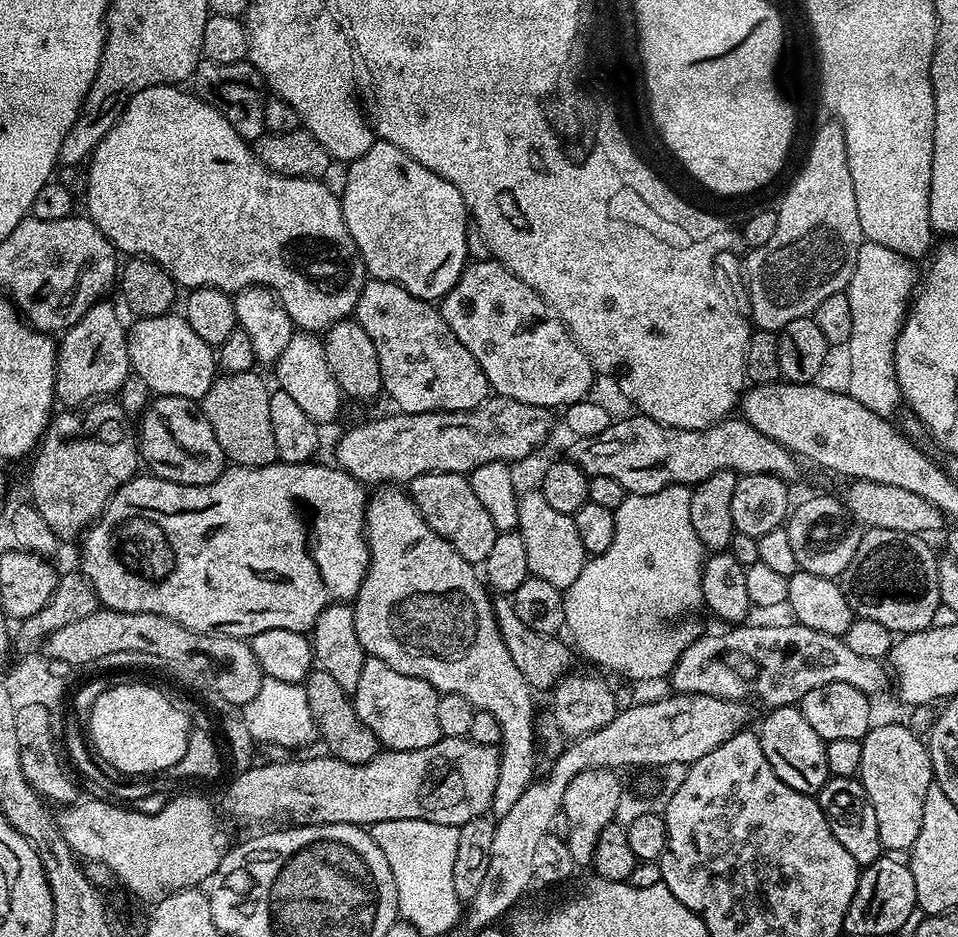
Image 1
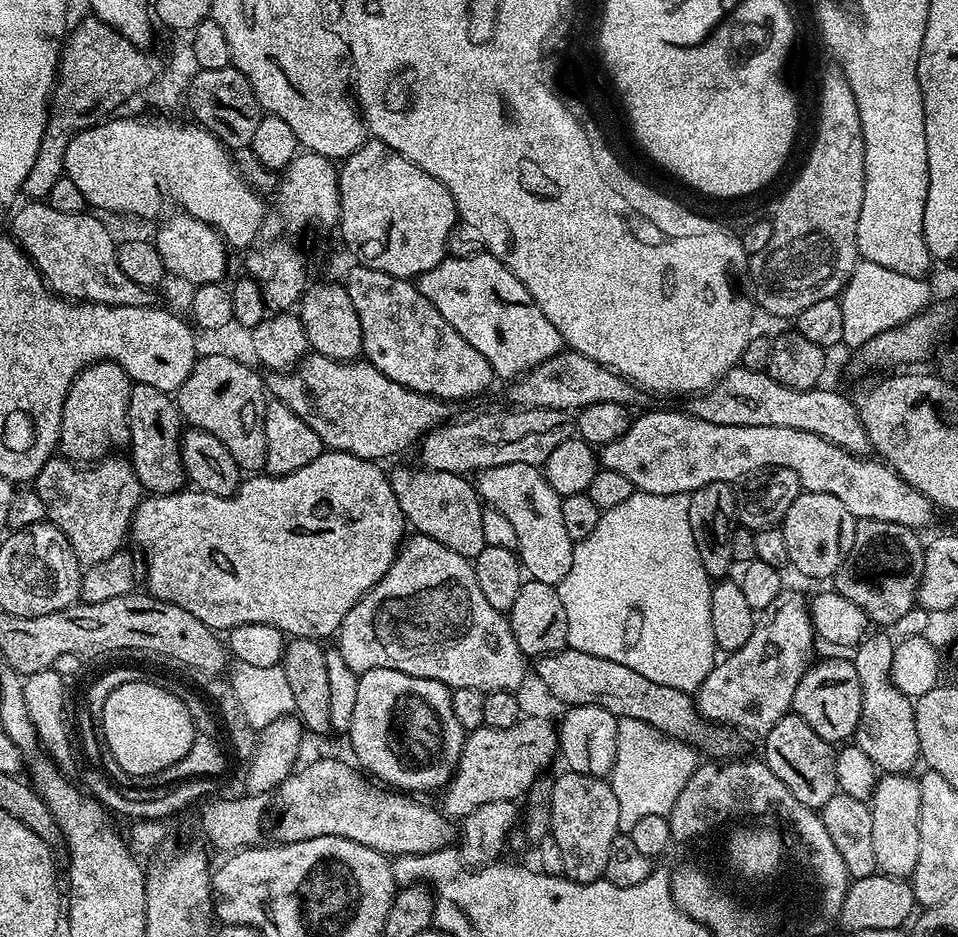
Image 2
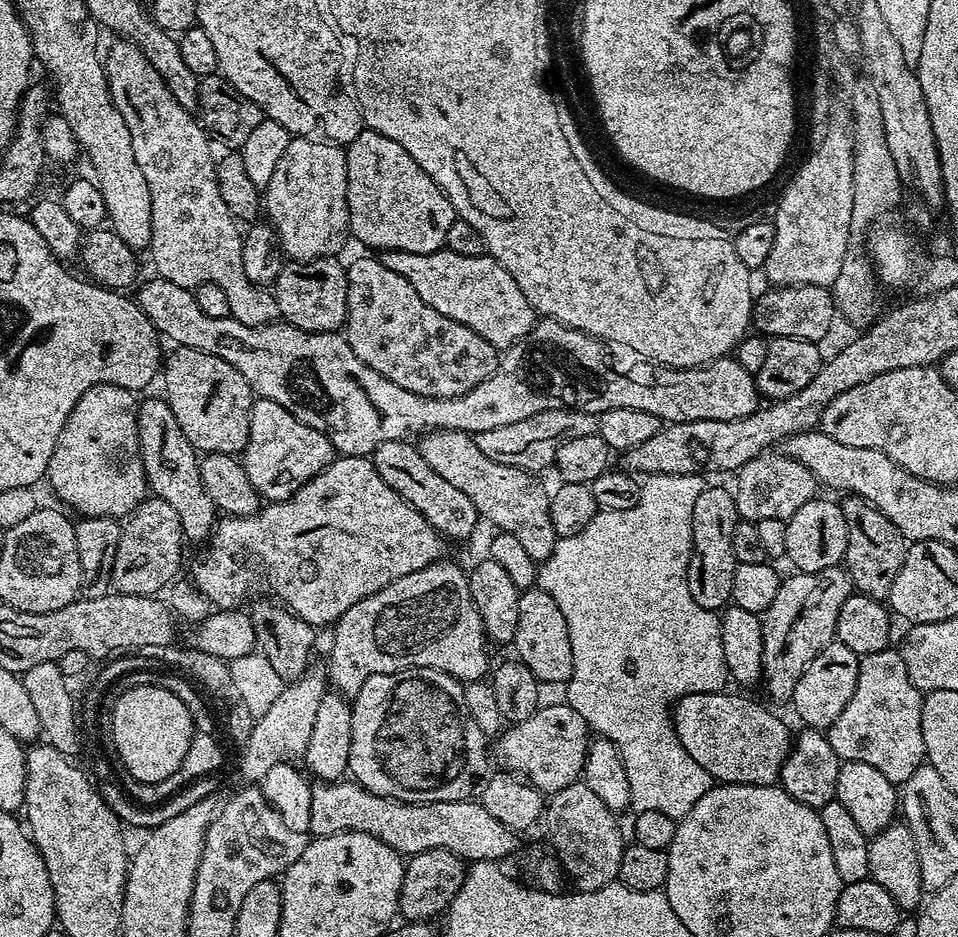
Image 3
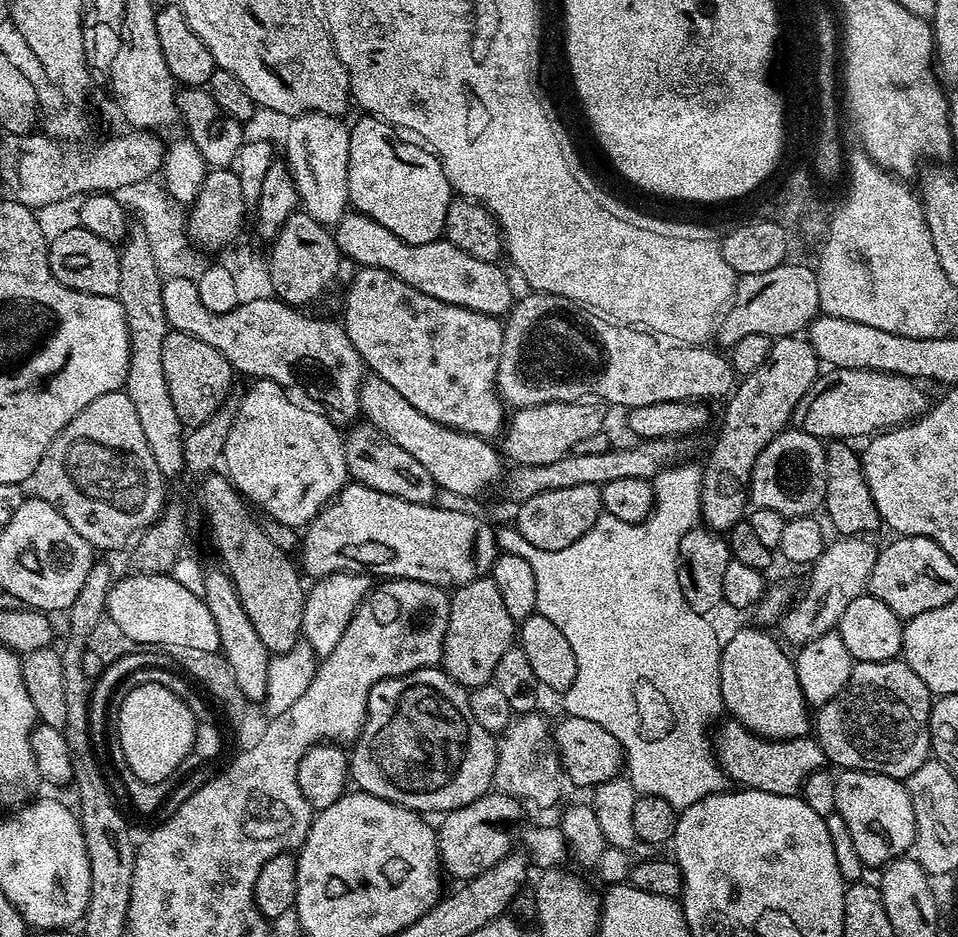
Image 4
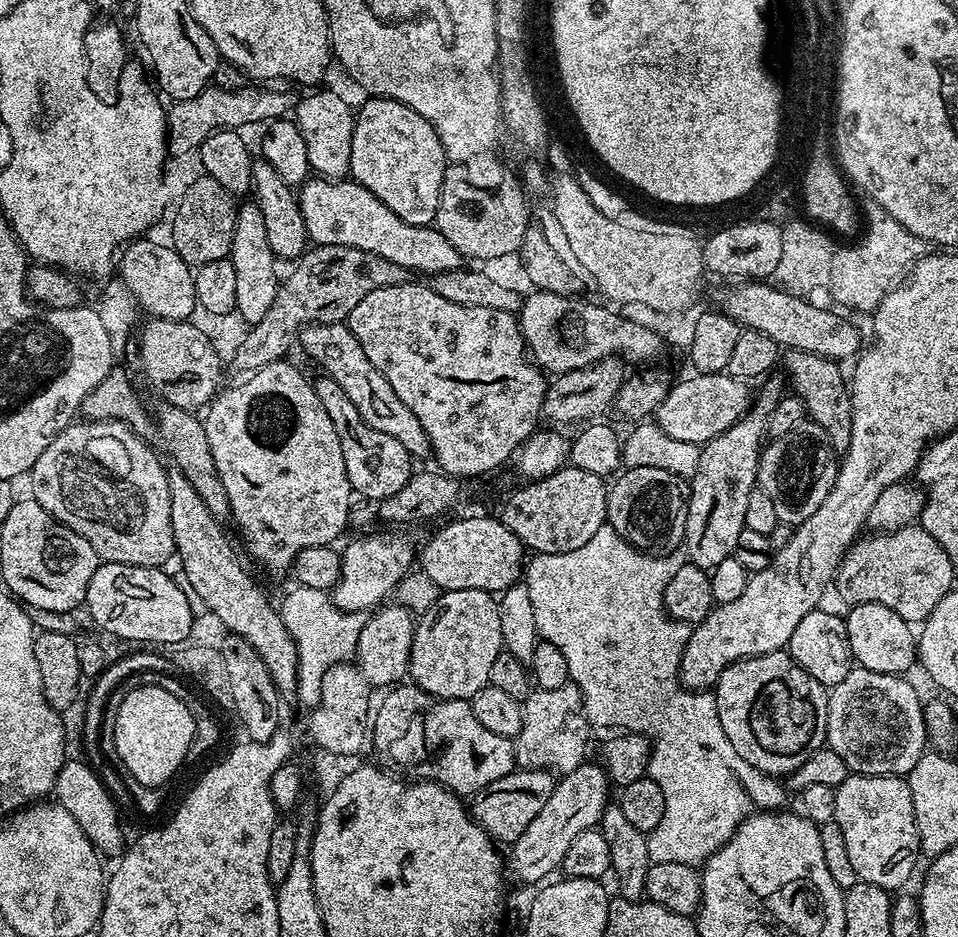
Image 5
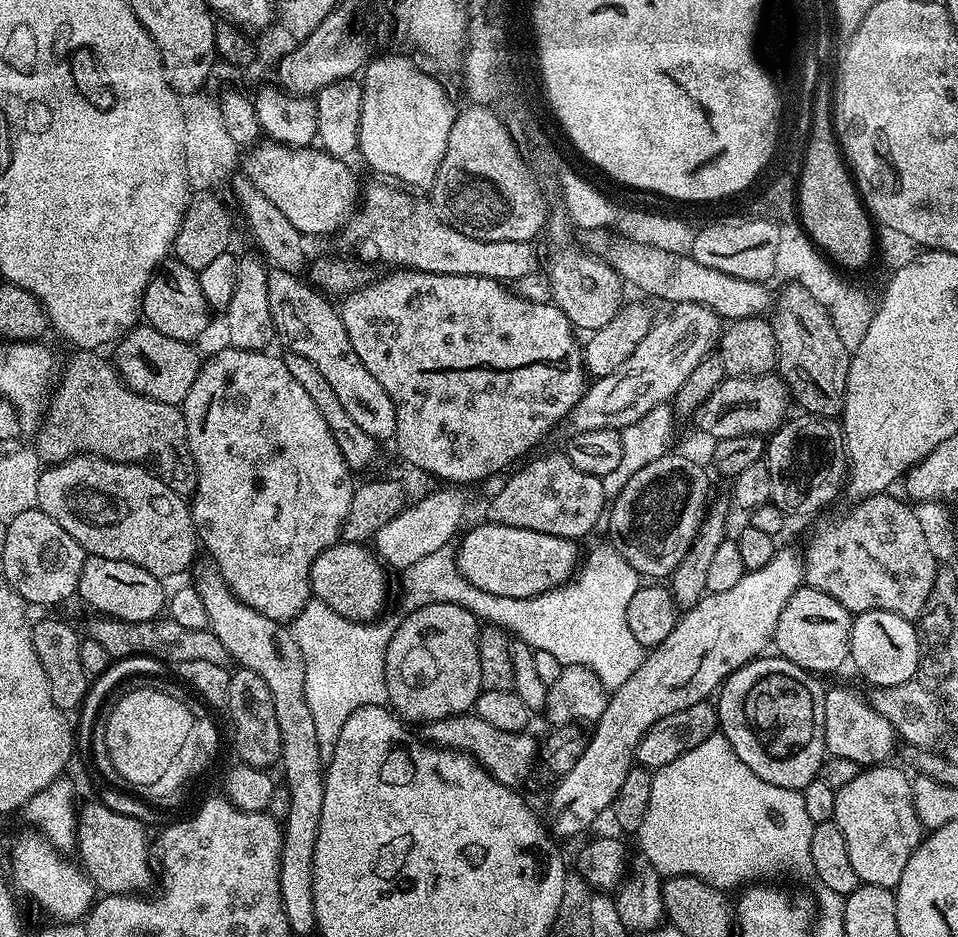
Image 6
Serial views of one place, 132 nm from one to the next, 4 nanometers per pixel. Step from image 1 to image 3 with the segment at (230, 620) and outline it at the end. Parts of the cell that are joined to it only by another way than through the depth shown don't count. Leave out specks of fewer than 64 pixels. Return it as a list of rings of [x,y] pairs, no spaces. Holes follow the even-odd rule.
[[[340,456],[333,459],[332,463],[327,464],[318,475],[313,476],[310,482],[306,482],[301,488],[290,497],[289,500],[277,500],[268,502],[261,507],[260,511],[254,513],[253,516],[236,517],[225,515],[223,519],[217,523],[211,537],[212,552],[208,552],[196,565],[192,568],[191,583],[195,589],[201,593],[209,602],[217,609],[232,610],[237,607],[236,604],[248,592],[248,576],[240,569],[240,555],[247,550],[250,555],[257,556],[264,563],[264,568],[268,571],[268,584],[273,588],[275,599],[283,604],[285,608],[295,613],[296,616],[302,618],[308,624],[313,626],[332,626],[339,620],[342,614],[346,614],[346,610],[350,610],[350,606],[354,606],[358,602],[362,602],[362,598],[366,598],[370,594],[374,594],[378,590],[382,590],[390,582],[394,582],[398,578],[402,578],[406,574],[414,574],[414,570],[422,570],[426,566],[437,563],[441,559],[440,556],[444,552],[445,541],[439,532],[436,532],[430,526],[430,522],[426,522],[426,518],[422,518],[422,514],[418,514],[418,510],[414,510],[414,506],[406,503],[398,493],[390,490],[390,486],[386,486],[386,482],[382,482],[382,478],[378,474],[378,470],[374,470],[371,459],[366,456]]]

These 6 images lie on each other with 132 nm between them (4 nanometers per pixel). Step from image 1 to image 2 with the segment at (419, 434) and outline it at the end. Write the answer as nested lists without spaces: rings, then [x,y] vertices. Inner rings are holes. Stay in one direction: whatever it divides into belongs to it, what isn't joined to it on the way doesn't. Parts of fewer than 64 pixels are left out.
[[[521,408],[511,411],[484,412],[469,420],[457,419],[440,425],[420,441],[419,463],[429,472],[457,474],[479,474],[487,468],[510,466],[514,462],[543,466],[553,450],[562,446],[562,442],[573,439],[576,432],[572,412],[553,408]]]

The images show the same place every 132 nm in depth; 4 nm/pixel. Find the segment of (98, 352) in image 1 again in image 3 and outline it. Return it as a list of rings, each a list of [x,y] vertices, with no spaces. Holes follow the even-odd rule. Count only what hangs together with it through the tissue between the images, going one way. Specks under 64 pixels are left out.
[[[99,384],[82,398],[78,406],[70,410],[62,434],[58,434],[58,446],[50,454],[50,466],[46,483],[52,489],[55,499],[61,505],[69,504],[81,517],[124,518],[131,514],[149,495],[148,479],[138,446],[138,426],[136,425],[137,393],[113,384]]]

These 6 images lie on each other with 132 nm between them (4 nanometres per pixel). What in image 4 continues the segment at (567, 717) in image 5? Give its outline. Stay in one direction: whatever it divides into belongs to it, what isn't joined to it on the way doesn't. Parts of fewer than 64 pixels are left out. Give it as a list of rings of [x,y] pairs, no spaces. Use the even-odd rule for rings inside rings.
[[[539,711],[521,715],[503,733],[496,750],[492,783],[495,791],[505,792],[525,806],[552,808],[560,800],[560,791],[566,788],[566,777],[556,752],[553,725],[540,715]]]

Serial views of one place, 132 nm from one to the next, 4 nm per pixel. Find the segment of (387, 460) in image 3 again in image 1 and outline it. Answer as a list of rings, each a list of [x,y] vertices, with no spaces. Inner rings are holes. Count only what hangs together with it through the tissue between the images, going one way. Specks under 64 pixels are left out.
[[[427,472],[408,481],[406,491],[434,534],[448,541],[472,565],[483,565],[498,533],[494,522],[490,522],[490,514],[486,514],[486,509],[482,502],[478,502],[474,490],[470,490],[467,475],[458,472]]]

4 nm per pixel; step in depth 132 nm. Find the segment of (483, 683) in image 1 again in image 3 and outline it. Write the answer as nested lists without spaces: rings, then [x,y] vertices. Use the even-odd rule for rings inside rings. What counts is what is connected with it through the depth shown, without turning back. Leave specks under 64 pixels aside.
[[[444,563],[431,564],[390,582],[382,590],[350,606],[350,610],[336,621],[332,643],[327,649],[326,667],[331,687],[341,696],[355,698],[358,690],[362,690],[362,682],[374,674],[394,674],[407,668],[433,668],[461,682],[483,680],[489,675],[490,641],[484,632],[478,606],[474,606],[474,598],[470,594],[468,572],[456,564]]]

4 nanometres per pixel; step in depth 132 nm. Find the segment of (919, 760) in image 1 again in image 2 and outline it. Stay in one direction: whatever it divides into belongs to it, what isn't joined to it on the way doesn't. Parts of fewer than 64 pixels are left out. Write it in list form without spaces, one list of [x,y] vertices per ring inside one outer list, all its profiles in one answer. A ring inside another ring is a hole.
[[[884,774],[876,781],[870,797],[874,818],[874,858],[885,876],[911,877],[920,853],[920,781],[912,774]]]

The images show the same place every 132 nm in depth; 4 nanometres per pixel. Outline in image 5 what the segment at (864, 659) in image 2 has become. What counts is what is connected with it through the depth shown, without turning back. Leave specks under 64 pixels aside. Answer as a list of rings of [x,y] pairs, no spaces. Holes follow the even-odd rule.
[[[856,666],[851,672],[846,674],[846,678],[842,678],[842,682],[838,682],[828,692],[828,738],[826,741],[827,747],[833,748],[836,753],[842,757],[842,762],[846,762],[849,773],[860,773],[870,776],[898,776],[907,777],[910,770],[914,770],[915,764],[918,763],[918,758],[922,758],[926,749],[929,747],[928,731],[926,730],[926,722],[924,721],[924,704],[920,696],[916,693],[916,688],[910,681],[904,680],[903,675],[897,674],[878,674],[874,670],[866,670],[865,668]]]

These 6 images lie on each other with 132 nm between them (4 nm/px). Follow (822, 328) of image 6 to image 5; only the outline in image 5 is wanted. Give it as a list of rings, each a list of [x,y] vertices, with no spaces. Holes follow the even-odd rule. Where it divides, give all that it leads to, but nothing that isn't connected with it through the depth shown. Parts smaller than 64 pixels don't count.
[[[788,350],[782,356],[782,368],[788,371],[788,380],[792,383],[791,391],[800,397],[804,404],[804,411],[811,423],[822,426],[830,438],[830,446],[838,454],[843,454],[850,446],[850,430],[852,429],[852,398],[849,385],[846,383],[846,372],[835,360],[828,360],[825,356],[803,352],[802,350]]]

